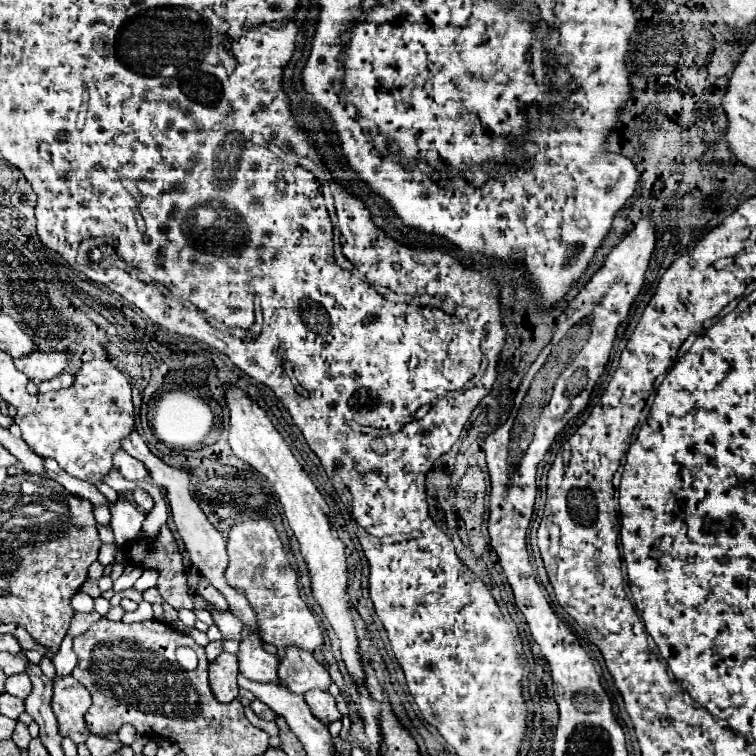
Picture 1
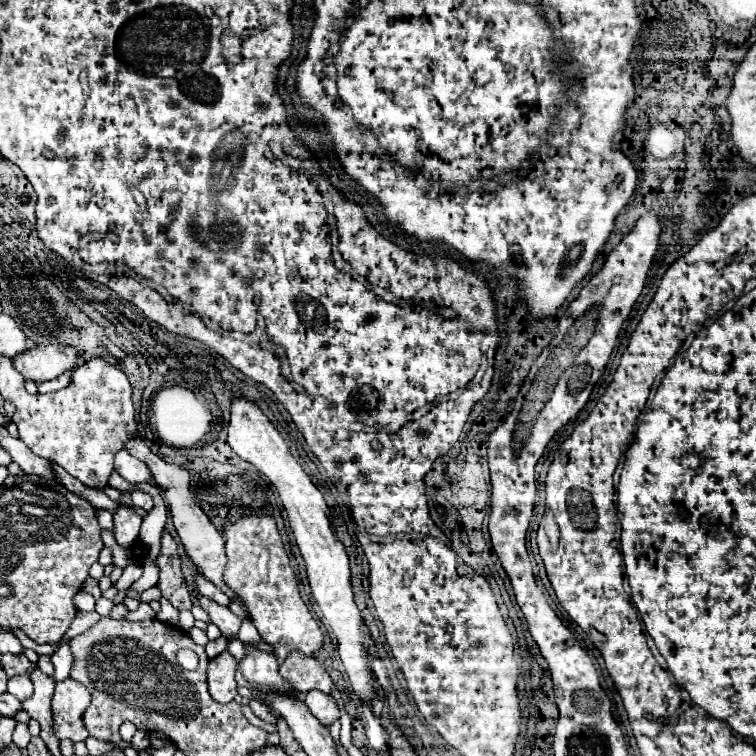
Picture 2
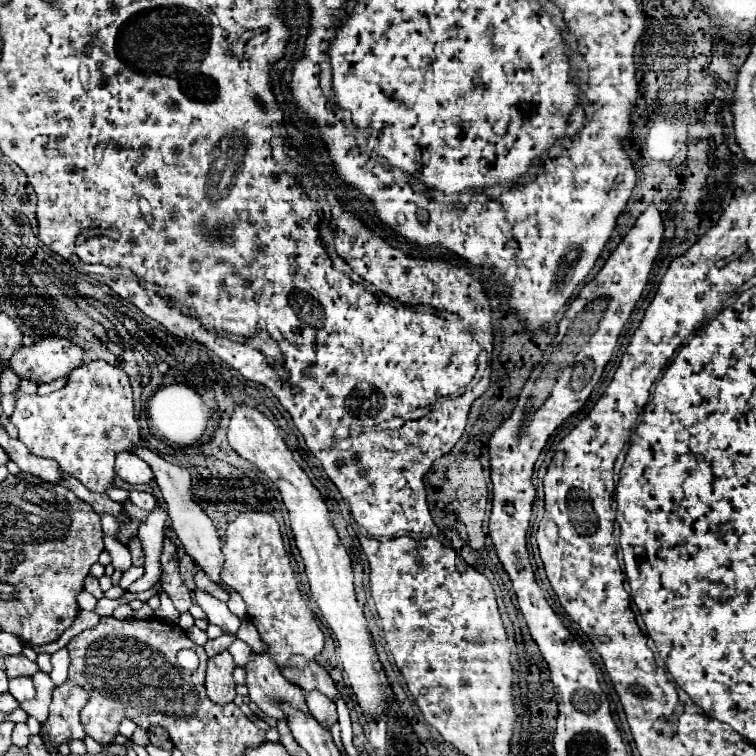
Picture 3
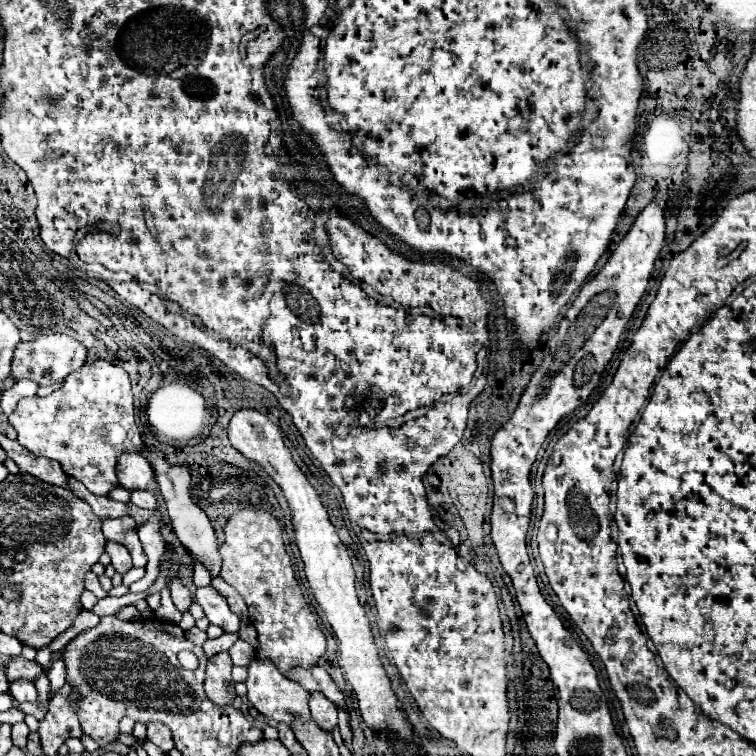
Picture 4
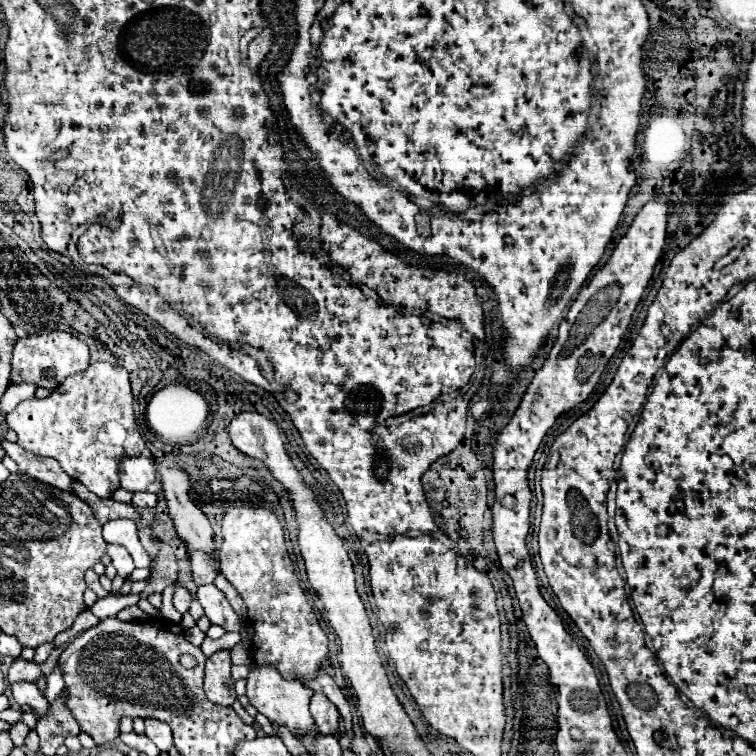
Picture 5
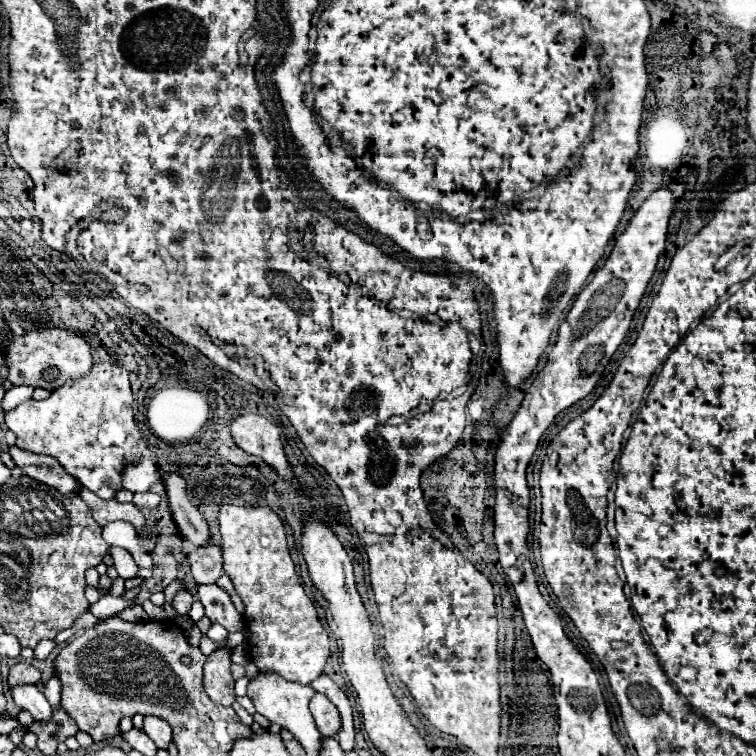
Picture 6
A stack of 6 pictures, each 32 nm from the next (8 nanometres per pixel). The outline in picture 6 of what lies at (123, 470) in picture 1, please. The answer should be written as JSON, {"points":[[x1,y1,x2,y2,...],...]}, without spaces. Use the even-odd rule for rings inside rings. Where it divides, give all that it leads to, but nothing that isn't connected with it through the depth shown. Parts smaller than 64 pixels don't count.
{"points":[[142,458,138,464,128,466,124,470,122,482,124,482,124,488,130,492,148,492,152,484,160,482,158,464,148,458]]}

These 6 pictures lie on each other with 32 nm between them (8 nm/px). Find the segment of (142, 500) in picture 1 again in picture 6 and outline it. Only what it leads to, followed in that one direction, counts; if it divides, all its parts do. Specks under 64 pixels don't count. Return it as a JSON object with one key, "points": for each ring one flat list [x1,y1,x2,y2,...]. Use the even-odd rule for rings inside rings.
{"points":[[146,492,146,494,134,494,134,504,138,508,154,508,160,504,160,494,152,494,152,492]]}

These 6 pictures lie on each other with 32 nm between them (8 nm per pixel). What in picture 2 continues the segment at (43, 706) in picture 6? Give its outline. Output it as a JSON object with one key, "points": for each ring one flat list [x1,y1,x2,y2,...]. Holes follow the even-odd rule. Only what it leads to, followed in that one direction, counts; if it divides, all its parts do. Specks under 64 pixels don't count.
{"points":[[22,674,22,676,14,676,8,680,8,692,12,696,16,696,20,702,26,700,28,696,32,696,32,680,30,676]]}

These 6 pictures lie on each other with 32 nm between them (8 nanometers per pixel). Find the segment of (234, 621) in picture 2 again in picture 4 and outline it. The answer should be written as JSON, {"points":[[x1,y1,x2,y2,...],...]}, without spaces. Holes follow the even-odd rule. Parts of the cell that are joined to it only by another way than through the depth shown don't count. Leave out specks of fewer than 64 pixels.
{"points":[[214,586,198,588,196,602,204,608,204,614,212,624,220,626,224,632,238,632,240,618,230,610,226,598]]}

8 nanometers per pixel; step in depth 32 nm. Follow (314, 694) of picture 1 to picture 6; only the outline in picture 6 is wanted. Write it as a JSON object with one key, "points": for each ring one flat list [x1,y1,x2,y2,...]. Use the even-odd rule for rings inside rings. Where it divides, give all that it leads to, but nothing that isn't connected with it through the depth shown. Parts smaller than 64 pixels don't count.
{"points":[[314,694,314,698,310,700,310,712,324,738,336,736,336,732,342,728,338,708,324,694]]}

